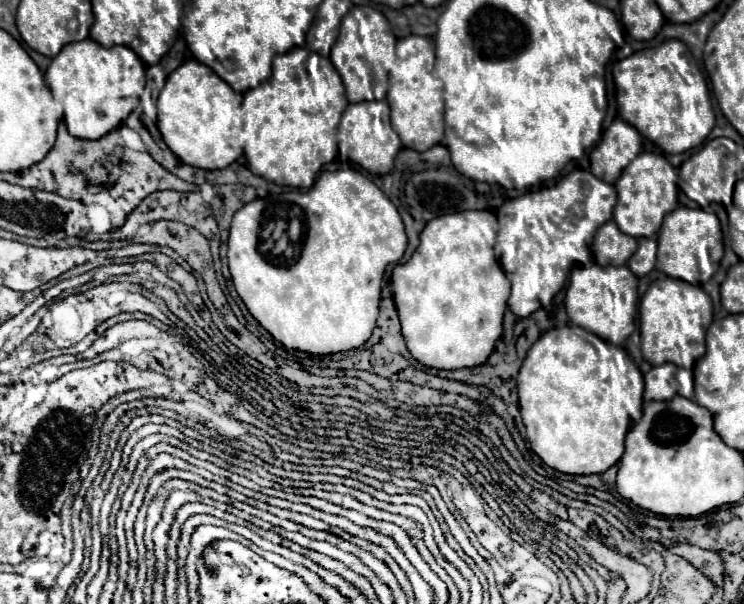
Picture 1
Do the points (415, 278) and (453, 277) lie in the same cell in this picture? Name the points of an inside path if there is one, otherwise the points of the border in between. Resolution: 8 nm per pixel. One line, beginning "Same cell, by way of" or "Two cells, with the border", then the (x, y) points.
Same cell, by way of (436, 267)

